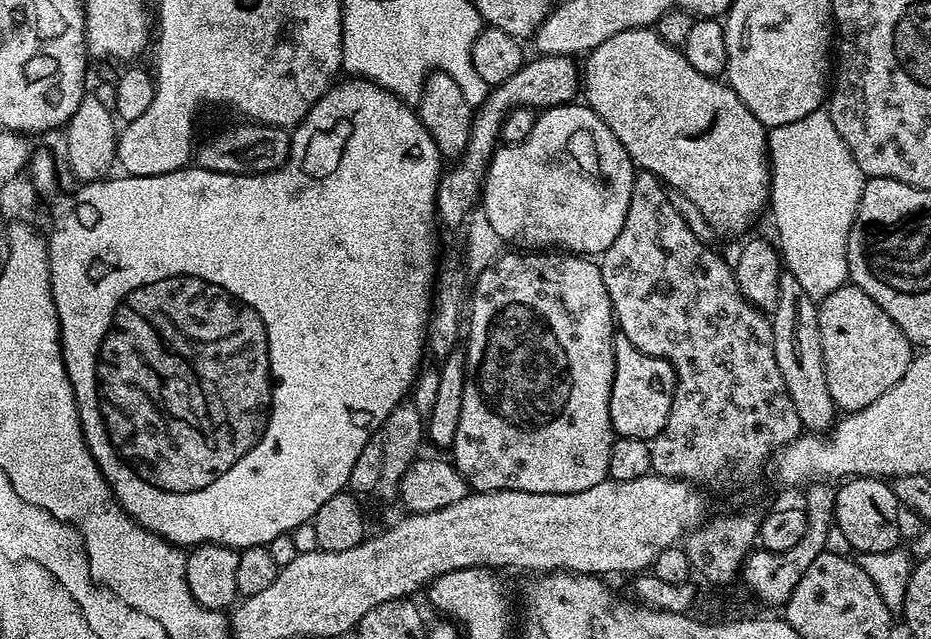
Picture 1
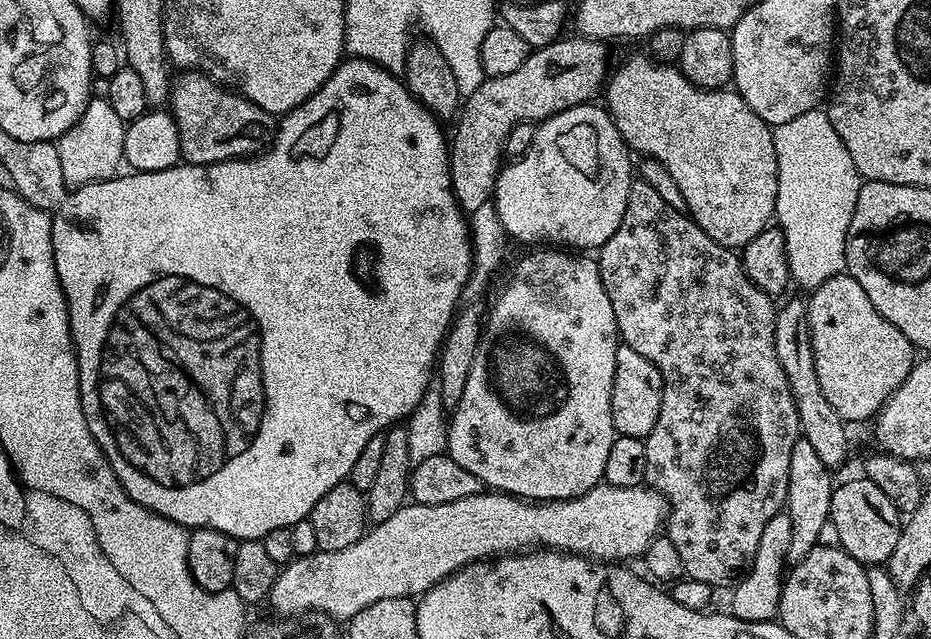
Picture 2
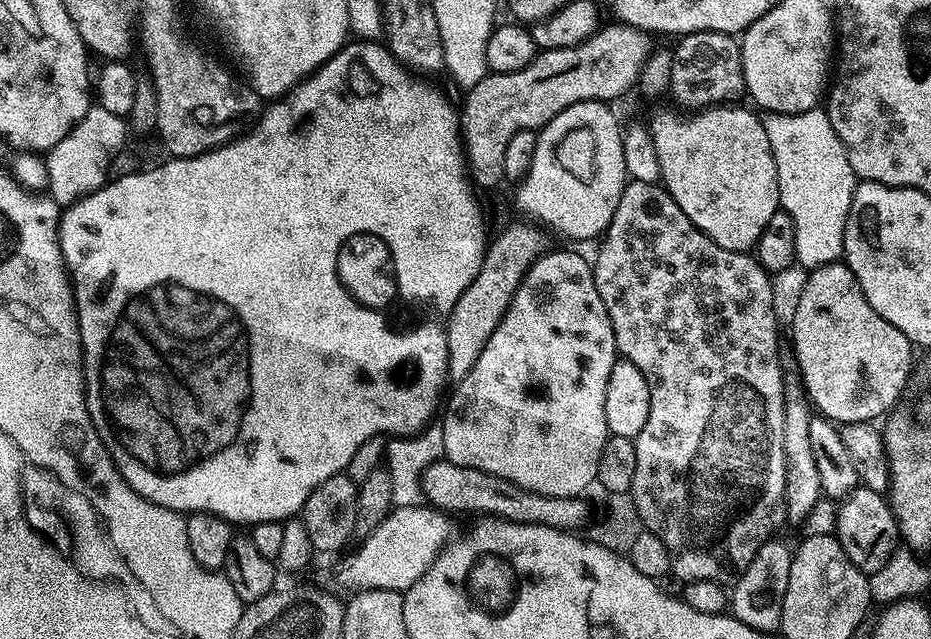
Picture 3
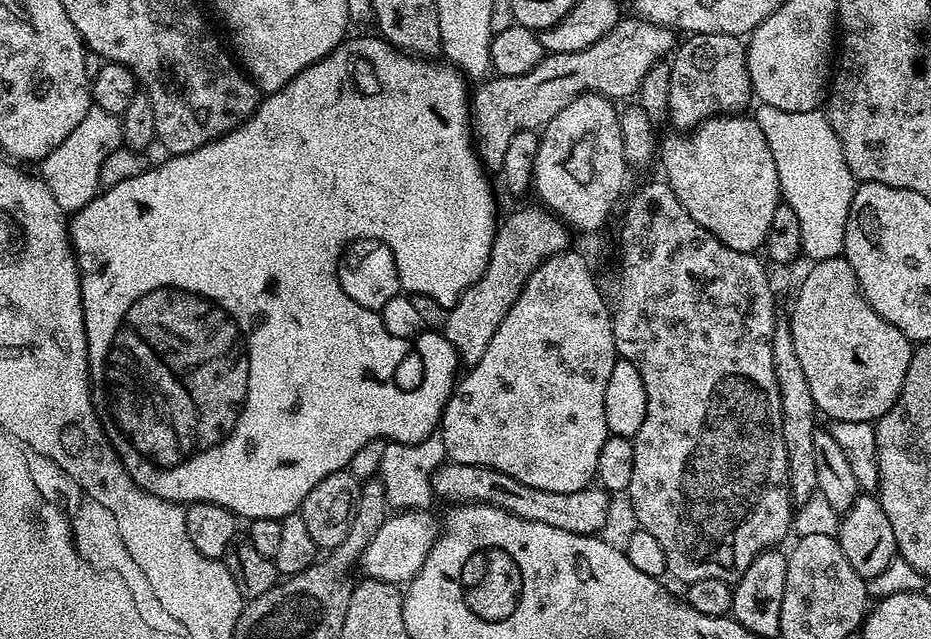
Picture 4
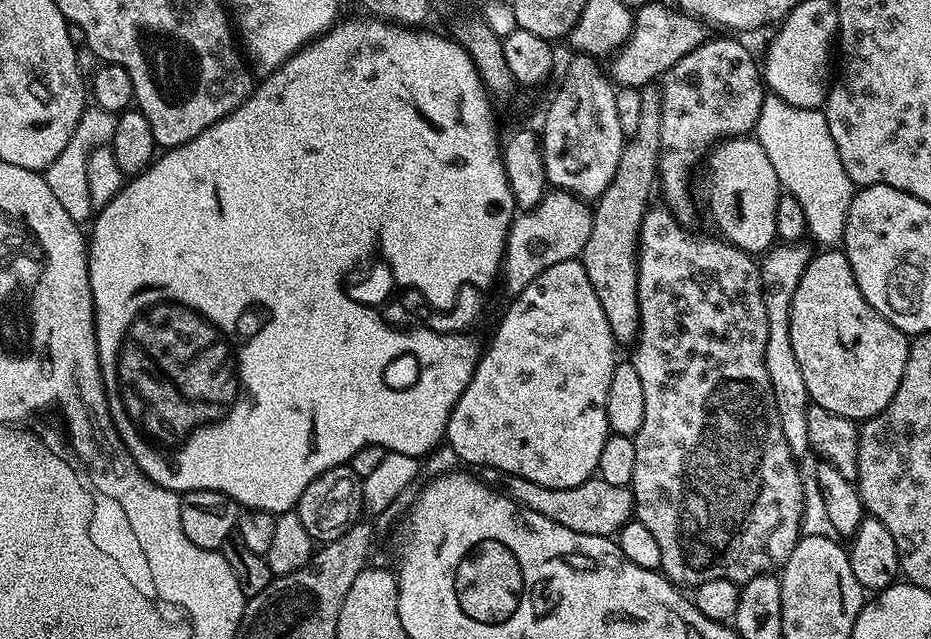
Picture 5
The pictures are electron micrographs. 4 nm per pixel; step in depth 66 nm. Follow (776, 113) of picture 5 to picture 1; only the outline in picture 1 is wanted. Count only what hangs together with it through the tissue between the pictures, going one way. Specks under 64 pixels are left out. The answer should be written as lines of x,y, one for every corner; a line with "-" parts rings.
821,110
798,118
798,122
786,122
768,132
768,162
772,173
770,185
770,212
776,219
776,232
780,235
778,247
783,267
802,285
802,290
817,302
825,300
834,290
849,283
848,235
856,221
856,211
862,198
863,170
854,162
842,134
834,130
827,111

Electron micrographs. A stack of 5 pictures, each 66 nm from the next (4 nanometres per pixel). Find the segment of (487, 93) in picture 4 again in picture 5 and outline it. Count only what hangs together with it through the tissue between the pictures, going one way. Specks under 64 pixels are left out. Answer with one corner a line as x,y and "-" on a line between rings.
646,2
635,9
632,21
632,33
620,47
620,51
611,57
612,72
610,76
619,87
643,89
659,81
665,72
675,66
690,50
694,50
706,39
706,25
695,16
685,16
675,7
667,8
664,4

